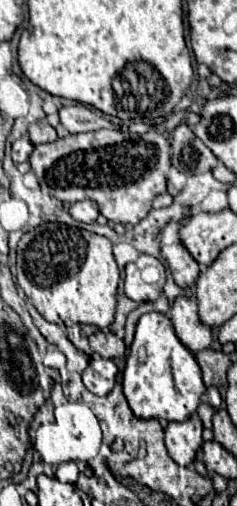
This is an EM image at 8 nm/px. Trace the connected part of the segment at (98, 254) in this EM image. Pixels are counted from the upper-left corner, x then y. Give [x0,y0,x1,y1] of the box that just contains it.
[17,223,119,329]

